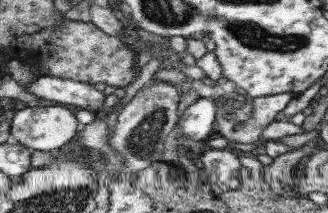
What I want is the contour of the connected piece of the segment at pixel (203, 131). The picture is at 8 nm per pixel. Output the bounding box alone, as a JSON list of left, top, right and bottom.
[179,95,220,142]

